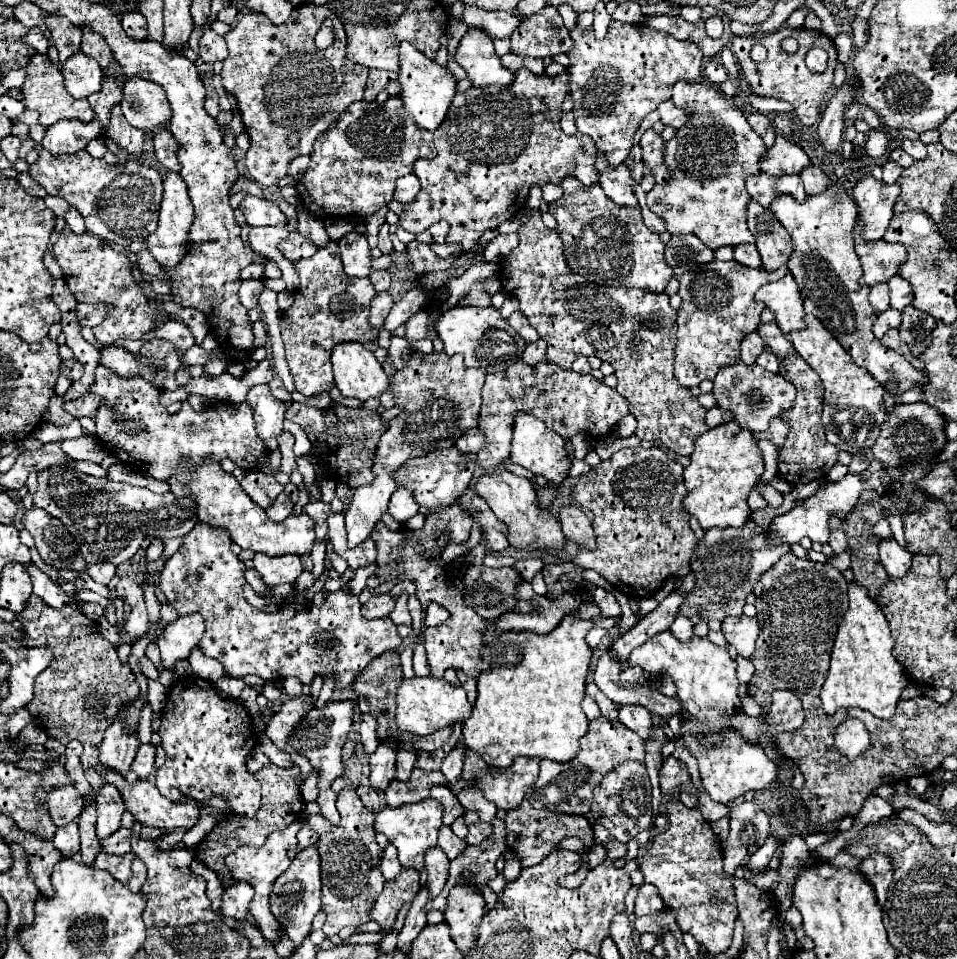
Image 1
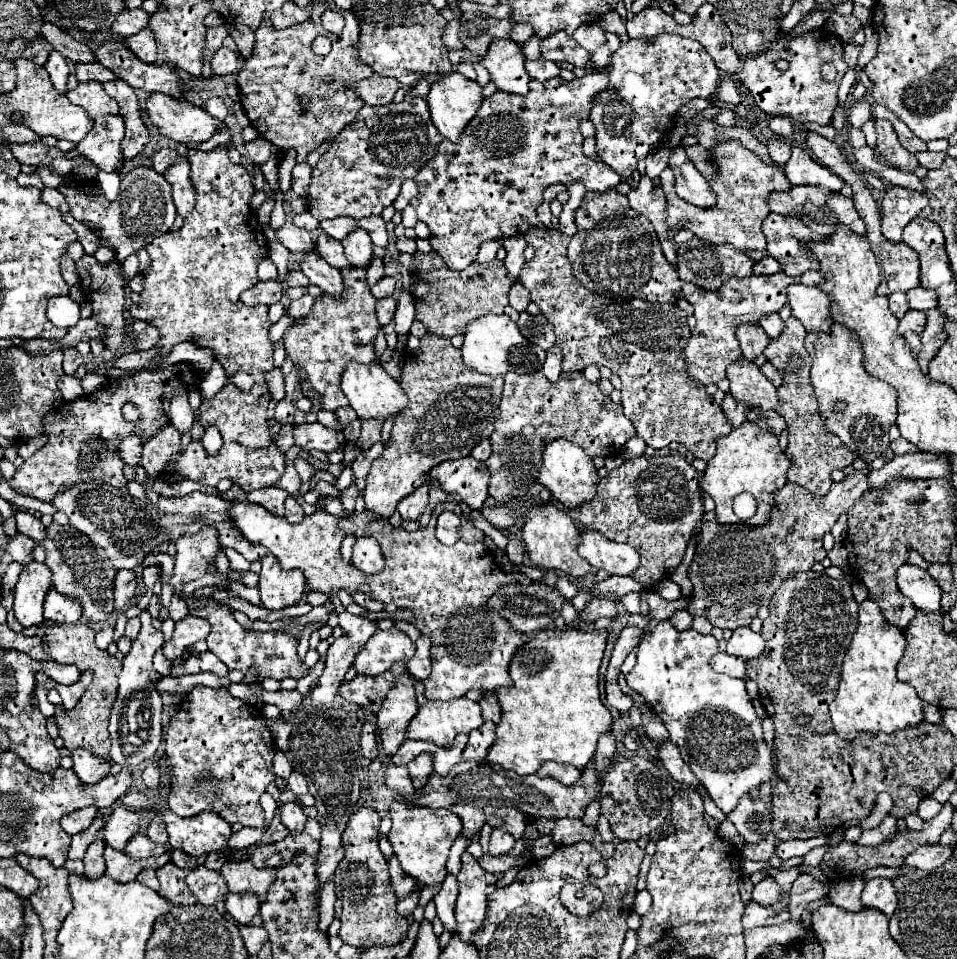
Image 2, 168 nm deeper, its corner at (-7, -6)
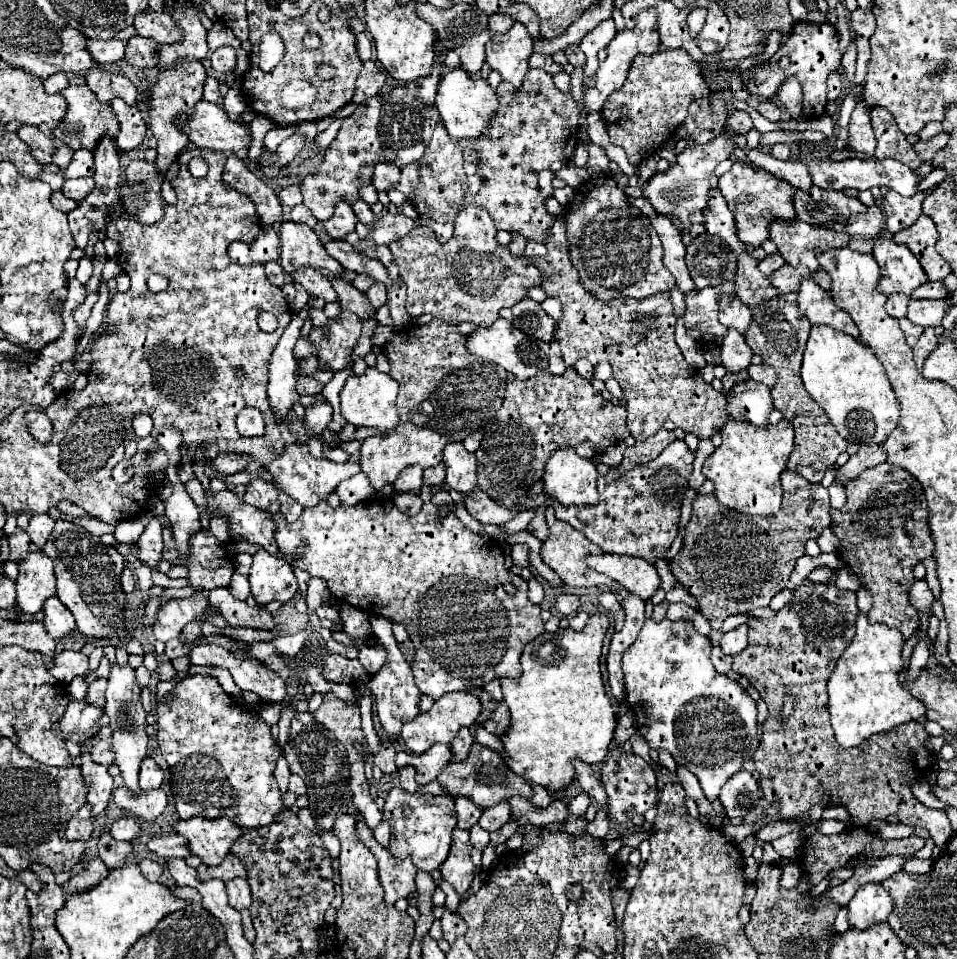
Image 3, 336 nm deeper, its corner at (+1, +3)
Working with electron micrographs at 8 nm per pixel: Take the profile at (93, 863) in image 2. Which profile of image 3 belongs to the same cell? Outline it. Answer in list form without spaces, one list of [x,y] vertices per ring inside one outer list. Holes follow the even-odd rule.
[[[93,855],[93,857],[87,857],[87,861],[83,863],[83,869],[73,875],[65,885],[65,893],[71,893],[71,891],[85,891],[89,887],[93,887],[95,883],[99,883],[103,879],[103,875],[107,873],[107,867],[105,863],[99,859],[99,855]]]

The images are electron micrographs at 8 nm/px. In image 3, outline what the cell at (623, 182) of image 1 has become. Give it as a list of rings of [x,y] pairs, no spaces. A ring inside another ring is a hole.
[[[627,197],[627,201],[637,207],[643,215],[647,215],[647,219],[651,221],[651,225],[655,227],[661,243],[663,243],[663,263],[665,267],[673,273],[673,277],[677,279],[677,287],[683,291],[683,293],[689,293],[695,289],[693,285],[693,279],[685,267],[685,245],[681,241],[681,235],[679,231],[673,227],[671,219],[665,217],[665,215],[657,215],[651,207],[649,201],[645,201],[643,197],[635,199],[635,197]]]

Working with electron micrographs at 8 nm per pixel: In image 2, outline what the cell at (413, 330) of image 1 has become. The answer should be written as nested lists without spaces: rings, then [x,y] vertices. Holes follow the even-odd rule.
[[[415,252],[413,254],[413,268],[411,268],[411,286],[413,286],[413,304],[415,304],[415,320],[423,322],[431,334],[437,336],[445,336],[445,338],[453,338],[455,334],[463,334],[467,324],[471,320],[477,320],[485,314],[503,314],[503,308],[507,306],[507,296],[509,296],[509,288],[515,284],[515,280],[507,274],[507,268],[503,264],[503,260],[491,260],[487,264],[477,264],[471,262],[465,270],[457,272],[457,270],[449,270],[447,264],[443,262],[443,258],[437,252]]]

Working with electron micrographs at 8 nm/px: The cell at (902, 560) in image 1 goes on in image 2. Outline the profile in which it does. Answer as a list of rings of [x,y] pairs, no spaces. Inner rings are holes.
[[[903,564],[897,570],[897,584],[899,584],[899,590],[915,604],[915,608],[925,610],[925,612],[939,610],[941,588],[927,574],[927,570]]]

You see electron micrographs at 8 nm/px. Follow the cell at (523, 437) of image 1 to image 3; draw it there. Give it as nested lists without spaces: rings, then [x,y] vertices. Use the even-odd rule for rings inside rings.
[[[571,447],[557,449],[547,461],[541,477],[545,493],[565,507],[597,503],[599,495],[595,479],[595,463],[579,457]]]

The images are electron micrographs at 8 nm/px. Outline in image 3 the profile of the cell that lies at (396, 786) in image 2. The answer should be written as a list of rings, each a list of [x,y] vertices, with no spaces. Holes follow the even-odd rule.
[[[402,767],[399,769],[399,785],[409,791],[415,793],[418,791],[419,786],[415,780],[416,770],[413,767]]]

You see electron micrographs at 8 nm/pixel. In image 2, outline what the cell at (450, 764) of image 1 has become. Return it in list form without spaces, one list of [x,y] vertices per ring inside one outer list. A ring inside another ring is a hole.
[[[485,720],[481,728],[469,734],[469,744],[463,752],[463,758],[471,760],[477,756],[487,756],[487,750],[491,748],[493,740],[495,740],[495,724],[491,720]]]

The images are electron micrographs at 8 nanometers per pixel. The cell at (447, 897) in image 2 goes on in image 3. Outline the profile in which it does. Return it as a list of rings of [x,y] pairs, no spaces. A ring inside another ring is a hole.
[[[443,907],[441,927],[443,927],[443,937],[445,937],[449,943],[453,943],[455,937],[465,935],[465,927],[467,927],[467,925],[463,923],[463,919],[461,919],[457,913],[453,913],[453,911],[449,911],[447,907]]]

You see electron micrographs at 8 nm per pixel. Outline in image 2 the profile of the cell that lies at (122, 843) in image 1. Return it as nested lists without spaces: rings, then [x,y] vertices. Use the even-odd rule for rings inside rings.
[[[137,834],[125,848],[125,852],[133,858],[149,858],[149,856],[161,856],[165,854],[169,848],[165,848],[165,844],[155,844],[151,842],[147,836]]]

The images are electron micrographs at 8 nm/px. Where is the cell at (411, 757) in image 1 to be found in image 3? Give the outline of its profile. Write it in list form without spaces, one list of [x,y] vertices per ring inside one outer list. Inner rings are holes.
[[[433,745],[429,751],[425,751],[421,755],[413,755],[407,751],[397,753],[395,765],[397,767],[405,767],[405,765],[413,765],[416,769],[416,781],[419,785],[431,783],[437,779],[437,775],[441,773],[441,769],[449,763],[451,751],[449,745]]]

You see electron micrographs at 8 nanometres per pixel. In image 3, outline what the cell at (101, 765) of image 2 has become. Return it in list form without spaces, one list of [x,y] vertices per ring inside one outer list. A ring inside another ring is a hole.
[[[103,727],[95,739],[83,743],[83,747],[89,751],[89,755],[93,755],[93,761],[109,767],[113,765],[113,753],[111,753],[111,727]]]

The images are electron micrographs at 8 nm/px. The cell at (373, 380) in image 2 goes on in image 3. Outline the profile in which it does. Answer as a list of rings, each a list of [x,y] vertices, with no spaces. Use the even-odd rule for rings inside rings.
[[[367,367],[363,375],[349,375],[341,391],[341,415],[355,427],[377,427],[385,433],[399,423],[399,415],[395,409],[397,389],[399,383],[393,381],[387,373],[377,371],[375,367]]]

